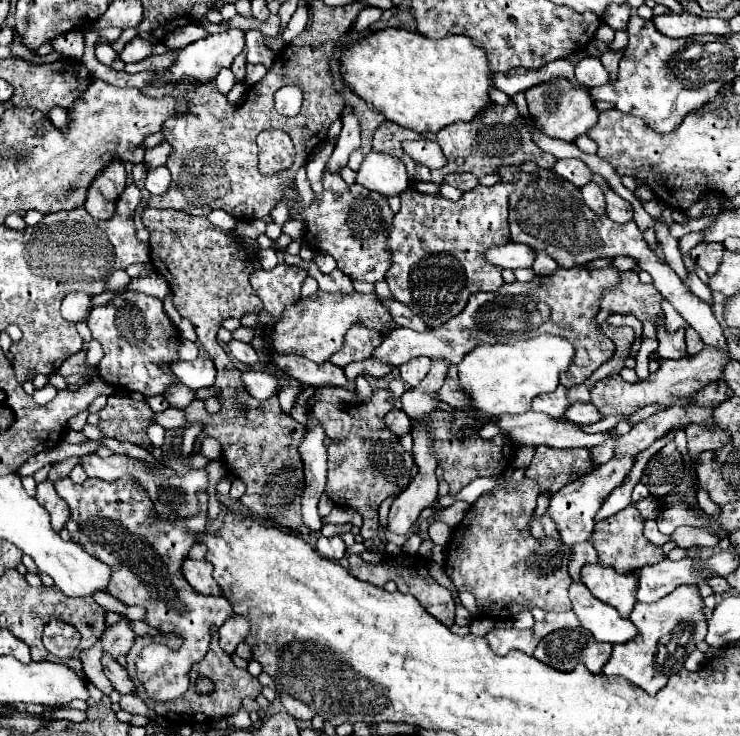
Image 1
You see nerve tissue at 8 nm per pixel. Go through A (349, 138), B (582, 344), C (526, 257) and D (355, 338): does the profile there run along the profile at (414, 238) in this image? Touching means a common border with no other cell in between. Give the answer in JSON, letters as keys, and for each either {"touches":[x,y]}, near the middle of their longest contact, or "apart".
{"A":"apart","B":{"touches":[459,312]},"C":{"touches":[487,248]},"D":"apart"}

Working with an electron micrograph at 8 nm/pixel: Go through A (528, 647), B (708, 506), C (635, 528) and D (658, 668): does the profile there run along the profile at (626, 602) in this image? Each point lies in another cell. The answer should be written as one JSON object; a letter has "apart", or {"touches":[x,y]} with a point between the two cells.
{"A":"apart","B":"apart","C":{"touches":[615,568]},"D":{"touches":[632,609]}}

